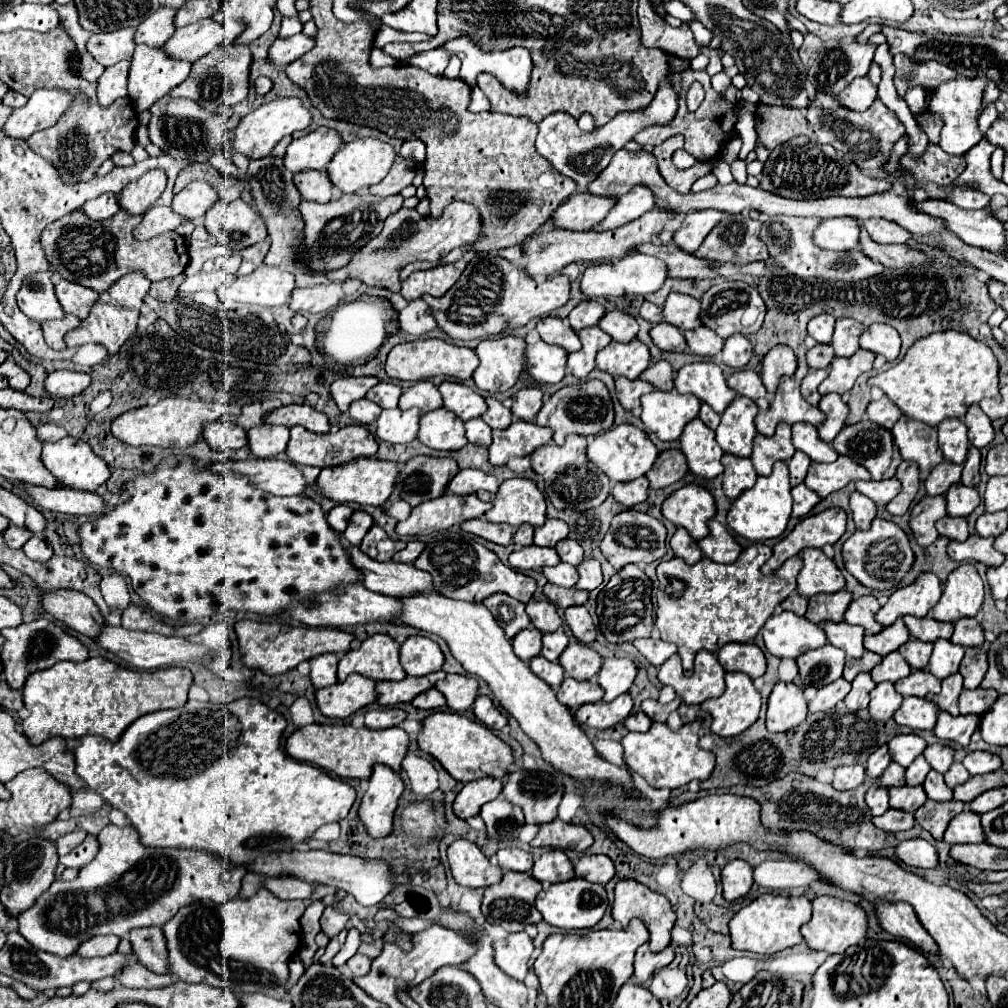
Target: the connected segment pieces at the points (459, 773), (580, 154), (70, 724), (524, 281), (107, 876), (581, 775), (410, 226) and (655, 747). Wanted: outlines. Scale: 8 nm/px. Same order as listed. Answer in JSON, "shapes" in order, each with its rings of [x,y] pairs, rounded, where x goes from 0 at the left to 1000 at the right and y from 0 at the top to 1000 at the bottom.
{"shapes":[[[[436,704],[424,710],[418,716],[414,738],[418,746],[428,748],[432,754],[436,754],[436,758],[455,776],[467,776],[479,770],[501,772],[505,766],[503,762],[509,758],[509,746],[495,730],[491,730],[483,720],[453,706]]],[[[658,79],[654,83],[652,93],[650,93],[648,101],[644,103],[644,107],[634,109],[632,113],[616,111],[604,123],[600,123],[600,127],[590,127],[588,131],[578,131],[572,125],[572,119],[568,115],[563,115],[559,111],[547,113],[547,115],[543,115],[543,117],[539,117],[535,121],[533,149],[549,163],[549,167],[553,171],[557,171],[557,173],[564,175],[566,179],[570,179],[574,188],[580,190],[582,185],[594,175],[594,171],[598,171],[598,167],[602,167],[602,163],[608,157],[608,151],[618,147],[620,141],[624,141],[634,129],[638,129],[640,125],[646,125],[646,123],[662,123],[662,121],[666,121],[670,111],[672,111],[672,99],[674,99],[674,95],[668,89],[666,79]]],[[[88,653],[80,659],[57,657],[47,665],[31,669],[23,681],[23,696],[29,710],[21,716],[29,738],[43,738],[53,730],[74,734],[96,728],[106,734],[118,734],[128,718],[148,706],[180,702],[191,669],[186,663],[164,663],[158,667],[138,667],[104,653]]],[[[491,250],[471,254],[453,282],[443,290],[443,294],[432,298],[430,294],[420,294],[426,302],[434,323],[449,337],[479,337],[493,333],[501,327],[521,323],[529,315],[537,315],[547,308],[557,306],[564,298],[564,276],[551,274],[539,280],[527,278],[517,266],[511,266],[503,258],[495,256]]],[[[108,817],[98,825],[96,831],[100,837],[98,847],[88,857],[78,861],[78,869],[74,873],[70,875],[55,873],[49,879],[49,883],[45,883],[37,891],[35,899],[19,907],[19,925],[37,942],[51,944],[59,950],[66,950],[74,946],[76,940],[86,933],[86,919],[162,919],[176,907],[178,901],[186,897],[197,893],[211,893],[217,897],[231,891],[239,881],[239,871],[245,867],[243,861],[229,859],[229,869],[227,869],[227,857],[215,847],[211,849],[209,845],[142,839],[134,821],[116,821]]],[[[416,587],[412,591],[396,593],[396,595],[398,595],[398,605],[392,617],[404,619],[414,625],[428,627],[439,633],[449,653],[465,669],[471,669],[483,677],[483,681],[487,683],[495,698],[501,702],[501,706],[505,706],[515,716],[517,724],[537,742],[541,756],[545,756],[549,762],[561,766],[570,774],[596,772],[620,782],[622,786],[632,788],[626,766],[622,762],[604,758],[590,746],[586,734],[570,718],[570,712],[564,706],[564,702],[555,698],[555,694],[551,692],[551,687],[535,671],[527,667],[523,657],[511,651],[507,635],[501,631],[499,623],[491,617],[487,607],[479,599],[449,595],[434,587]]],[[[463,200],[445,202],[436,218],[428,218],[428,214],[416,214],[414,208],[398,206],[396,210],[388,212],[382,218],[380,230],[372,238],[368,238],[356,252],[352,252],[352,258],[348,258],[344,266],[326,270],[324,274],[330,280],[354,276],[364,284],[376,284],[386,290],[394,290],[394,274],[400,264],[412,258],[432,260],[441,252],[445,252],[449,246],[471,240],[475,236],[475,230],[477,230],[475,210],[471,210],[471,206],[467,206],[467,202]]],[[[648,716],[644,726],[624,726],[620,732],[616,732],[618,754],[626,766],[638,770],[648,782],[674,782],[686,774],[701,774],[707,766],[709,750],[707,746],[693,742],[693,722],[695,716],[680,718],[674,724],[666,724],[662,718]]]]}

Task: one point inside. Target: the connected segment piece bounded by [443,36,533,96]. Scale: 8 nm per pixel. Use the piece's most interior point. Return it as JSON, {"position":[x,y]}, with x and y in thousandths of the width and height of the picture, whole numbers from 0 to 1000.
{"position":[508,66]}

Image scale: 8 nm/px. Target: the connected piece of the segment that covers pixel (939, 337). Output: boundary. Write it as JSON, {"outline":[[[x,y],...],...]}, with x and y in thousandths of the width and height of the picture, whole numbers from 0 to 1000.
{"outline":[[[947,327],[928,329],[910,337],[890,363],[862,375],[862,381],[872,383],[896,411],[922,423],[930,423],[936,415],[955,415],[959,405],[975,395],[993,396],[989,355],[983,345]]]}

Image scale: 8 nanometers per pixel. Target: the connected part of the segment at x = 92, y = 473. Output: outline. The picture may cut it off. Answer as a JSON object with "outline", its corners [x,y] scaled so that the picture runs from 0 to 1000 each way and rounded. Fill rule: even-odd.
{"outline":[[[70,433],[55,440],[45,440],[41,456],[63,482],[76,486],[96,488],[110,472],[108,460],[98,454],[86,438]]]}

